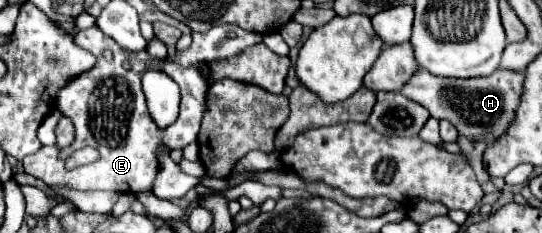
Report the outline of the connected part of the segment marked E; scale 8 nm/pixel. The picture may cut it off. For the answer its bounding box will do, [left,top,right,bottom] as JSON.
[23,25,261,193]

